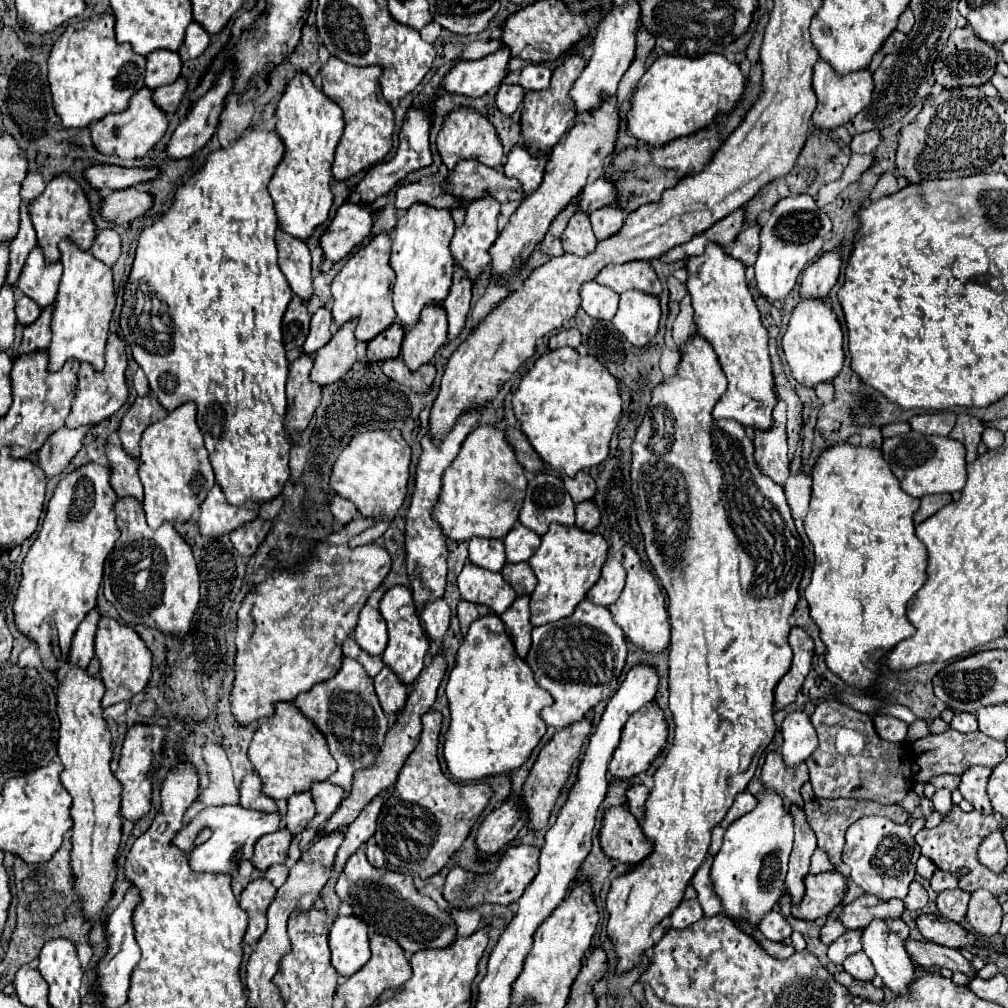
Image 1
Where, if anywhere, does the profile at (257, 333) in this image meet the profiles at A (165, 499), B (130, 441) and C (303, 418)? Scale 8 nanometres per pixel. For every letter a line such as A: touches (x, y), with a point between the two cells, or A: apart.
A: touches (201, 433)
B: touches (159, 402)
C: touches (287, 402)

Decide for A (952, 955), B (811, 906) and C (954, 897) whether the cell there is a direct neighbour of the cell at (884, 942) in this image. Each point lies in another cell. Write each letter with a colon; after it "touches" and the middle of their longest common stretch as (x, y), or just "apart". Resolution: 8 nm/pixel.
A: touches (908, 953)
B: apart
C: apart

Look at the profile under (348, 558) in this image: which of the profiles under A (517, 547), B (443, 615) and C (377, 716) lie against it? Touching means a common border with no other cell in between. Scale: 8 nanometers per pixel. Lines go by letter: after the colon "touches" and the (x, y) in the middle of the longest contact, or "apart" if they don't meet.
A: apart
B: apart
C: touches (322, 681)

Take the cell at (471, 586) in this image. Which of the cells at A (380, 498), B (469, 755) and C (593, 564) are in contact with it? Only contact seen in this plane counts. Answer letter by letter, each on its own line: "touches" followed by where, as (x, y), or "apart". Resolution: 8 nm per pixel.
A: apart
B: touches (506, 609)
C: touches (509, 583)

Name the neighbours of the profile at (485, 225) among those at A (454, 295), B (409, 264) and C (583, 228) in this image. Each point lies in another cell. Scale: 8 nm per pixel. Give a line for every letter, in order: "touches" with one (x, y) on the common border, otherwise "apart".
A: touches (464, 273)
B: touches (450, 249)
C: apart

